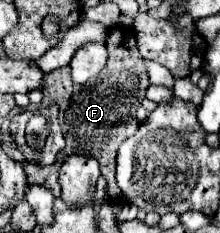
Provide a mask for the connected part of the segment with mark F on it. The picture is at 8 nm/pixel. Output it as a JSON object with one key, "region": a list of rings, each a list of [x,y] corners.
{"region":[[[122,27],[110,29],[106,47],[108,47],[108,55],[110,55],[108,65],[94,81],[88,81],[84,85],[74,83],[70,79],[70,67],[56,69],[54,73],[48,75],[50,77],[50,91],[56,93],[56,105],[60,107],[58,121],[60,121],[62,133],[66,137],[66,149],[58,155],[58,161],[54,161],[48,167],[32,165],[26,161],[22,161],[22,167],[26,171],[28,185],[38,183],[38,185],[52,189],[54,199],[60,197],[58,169],[60,169],[64,155],[70,155],[74,151],[98,155],[98,145],[106,145],[106,169],[102,169],[102,175],[108,179],[108,195],[110,195],[110,199],[120,197],[120,189],[118,189],[116,177],[114,177],[116,175],[116,151],[126,137],[136,133],[136,129],[138,129],[136,109],[140,107],[142,99],[146,97],[146,89],[150,83],[148,83],[144,59],[136,47],[136,39],[134,39],[132,29],[122,29]]]}

